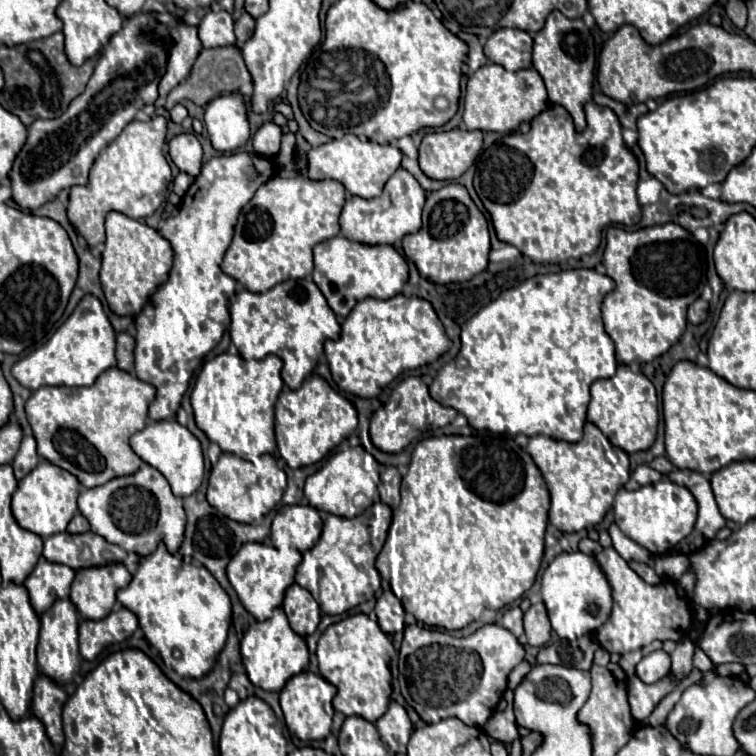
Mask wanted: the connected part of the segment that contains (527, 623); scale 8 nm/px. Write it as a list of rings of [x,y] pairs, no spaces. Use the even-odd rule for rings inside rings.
[[[542,602],[530,606],[530,610],[524,614],[524,630],[526,630],[528,644],[532,646],[544,646],[550,640],[552,626]]]

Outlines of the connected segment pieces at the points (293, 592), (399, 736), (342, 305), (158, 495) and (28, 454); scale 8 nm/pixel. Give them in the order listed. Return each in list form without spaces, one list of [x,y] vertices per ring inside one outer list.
[[[292,584],[286,590],[286,598],[284,598],[282,608],[288,616],[290,628],[296,634],[300,634],[302,638],[314,634],[314,630],[318,628],[318,622],[320,622],[320,606],[306,588]]]
[[[390,702],[388,712],[376,722],[380,738],[390,752],[406,752],[406,744],[412,732],[412,722],[406,710],[398,702]]]
[[[336,236],[314,246],[312,278],[324,294],[332,312],[346,318],[350,310],[368,296],[388,300],[400,294],[402,286],[408,280],[408,264],[392,246],[368,246],[344,236]]]
[[[142,464],[134,476],[114,478],[104,486],[80,490],[78,510],[90,522],[92,532],[138,556],[152,554],[160,542],[166,544],[170,554],[178,554],[184,540],[186,514],[182,500],[172,494],[168,480],[148,464]]]
[[[24,436],[22,444],[20,444],[20,450],[18,450],[18,454],[12,462],[16,480],[22,480],[28,472],[32,472],[38,462],[40,462],[40,456],[36,452],[36,440],[32,436]]]

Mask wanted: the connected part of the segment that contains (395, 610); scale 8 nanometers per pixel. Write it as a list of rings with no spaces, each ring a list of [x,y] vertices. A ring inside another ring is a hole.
[[[386,590],[382,594],[382,598],[377,600],[374,611],[380,628],[386,634],[394,636],[394,634],[398,634],[398,632],[404,630],[406,612],[402,608],[400,600],[390,590]]]

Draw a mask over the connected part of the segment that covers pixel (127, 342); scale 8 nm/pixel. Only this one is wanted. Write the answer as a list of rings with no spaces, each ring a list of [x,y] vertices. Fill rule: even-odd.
[[[120,332],[116,336],[116,358],[120,370],[134,374],[134,338],[126,332]]]

